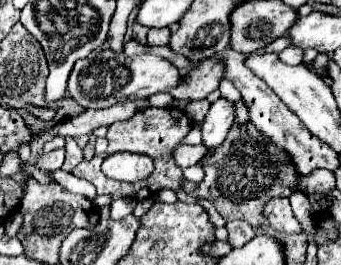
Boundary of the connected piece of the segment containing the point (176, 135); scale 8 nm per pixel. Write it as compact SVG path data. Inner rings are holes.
M147 107L145 111L135 113L131 119L127 121L119 121L113 123L107 131L107 141L109 147L103 155L93 155L91 161L81 161L75 169L73 175L79 179L87 179L97 187L97 195L105 195L111 193L115 199L119 197L129 197L129 199L139 199L139 197L151 197L161 189L173 189L173 191L181 191L179 189L179 181L183 179L183 169L175 163L173 151L185 141L185 137L189 135L193 123L191 119L177 107L163 107L163 109L155 109L155 107ZM115 151L131 151L131 153L141 153L141 155L149 155L155 163L153 173L137 183L123 183L123 181L115 181L115 179L107 179L101 173L101 163L105 157L109 157Z

